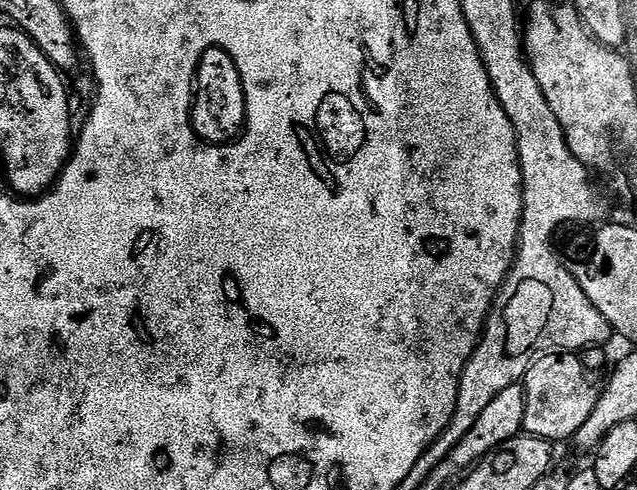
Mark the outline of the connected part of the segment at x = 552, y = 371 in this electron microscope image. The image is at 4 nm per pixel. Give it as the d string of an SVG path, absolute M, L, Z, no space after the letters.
M544 352L538 355L530 362L521 382L524 389L522 430L550 443L572 440L598 403L600 388L592 381L576 352Z

